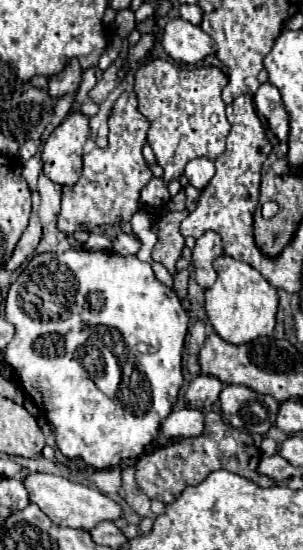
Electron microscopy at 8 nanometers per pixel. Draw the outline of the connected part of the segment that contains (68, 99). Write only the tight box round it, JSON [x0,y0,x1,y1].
[54,95,74,117]

